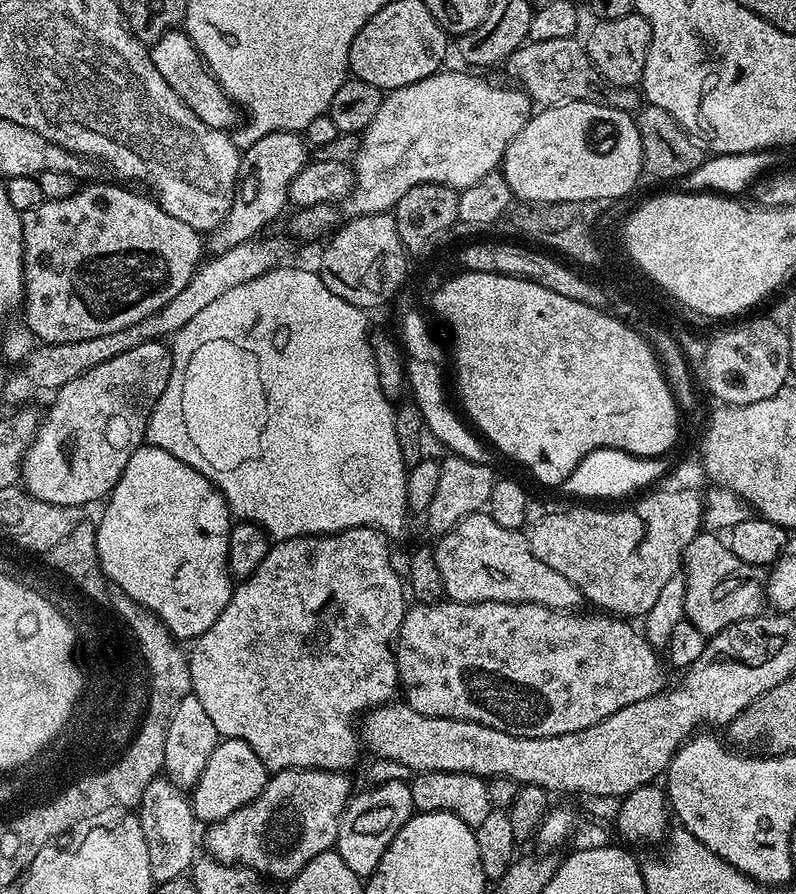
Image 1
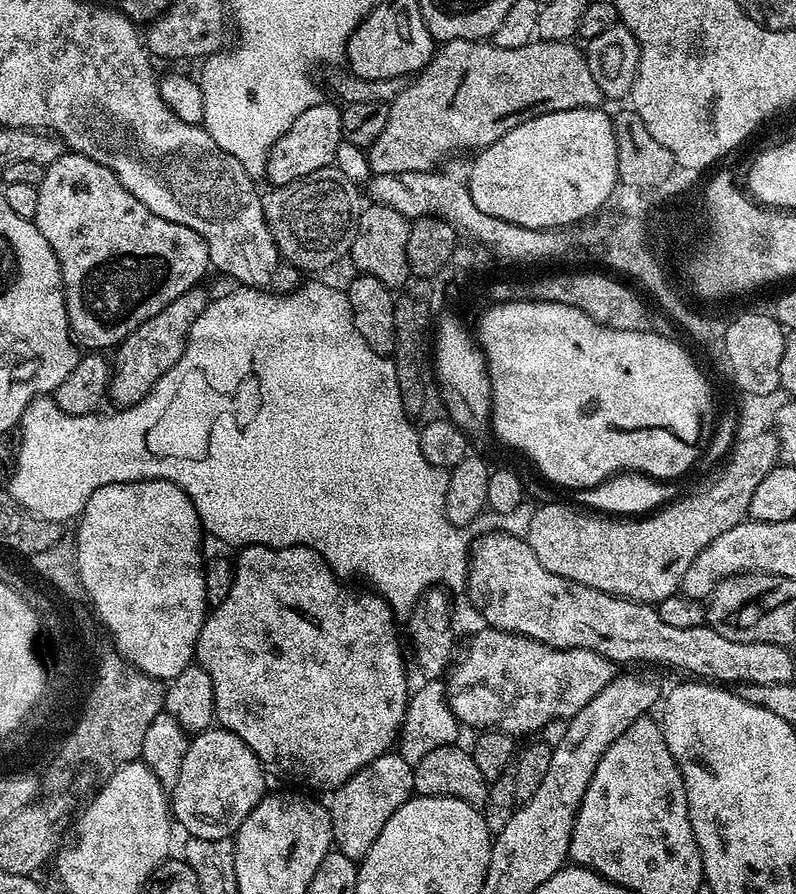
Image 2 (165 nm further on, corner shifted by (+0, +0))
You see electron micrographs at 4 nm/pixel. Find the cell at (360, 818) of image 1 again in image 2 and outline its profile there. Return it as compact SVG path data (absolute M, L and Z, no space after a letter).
M385 754L374 758L362 770L353 774L341 788L335 789L336 796L330 803L332 814L332 842L335 851L346 854L346 858L360 861L374 846L374 838L382 834L382 826L390 822L390 814L398 810L414 793L413 765L407 764L399 754Z

